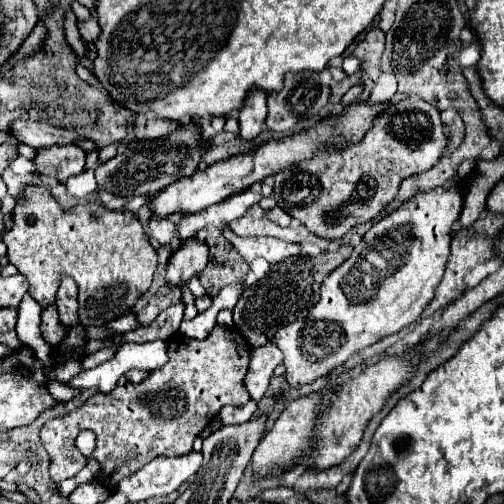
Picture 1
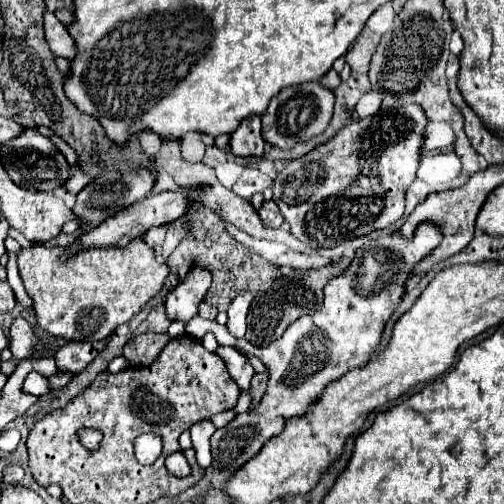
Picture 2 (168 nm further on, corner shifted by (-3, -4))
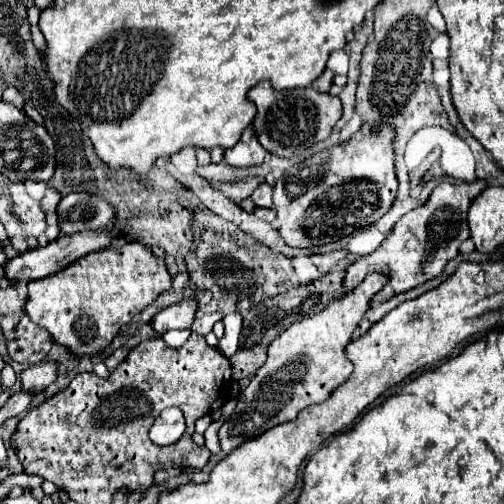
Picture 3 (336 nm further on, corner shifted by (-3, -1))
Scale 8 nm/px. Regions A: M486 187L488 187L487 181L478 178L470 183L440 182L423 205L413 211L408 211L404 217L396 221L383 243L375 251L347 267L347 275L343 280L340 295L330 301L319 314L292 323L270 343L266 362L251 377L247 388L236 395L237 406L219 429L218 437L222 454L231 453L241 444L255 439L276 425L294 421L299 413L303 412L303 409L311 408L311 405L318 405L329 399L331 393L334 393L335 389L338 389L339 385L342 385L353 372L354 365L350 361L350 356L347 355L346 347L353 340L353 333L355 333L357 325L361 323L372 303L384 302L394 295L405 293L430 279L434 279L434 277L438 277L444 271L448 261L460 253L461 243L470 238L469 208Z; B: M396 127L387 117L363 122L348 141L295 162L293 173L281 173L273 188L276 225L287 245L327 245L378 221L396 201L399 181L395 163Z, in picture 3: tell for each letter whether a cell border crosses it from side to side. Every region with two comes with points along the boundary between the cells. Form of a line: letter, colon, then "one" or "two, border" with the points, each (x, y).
A: two, border (342, 292), (352, 288), (370, 271), (379, 270), (388, 278), (371, 298), (372, 302)
B: one

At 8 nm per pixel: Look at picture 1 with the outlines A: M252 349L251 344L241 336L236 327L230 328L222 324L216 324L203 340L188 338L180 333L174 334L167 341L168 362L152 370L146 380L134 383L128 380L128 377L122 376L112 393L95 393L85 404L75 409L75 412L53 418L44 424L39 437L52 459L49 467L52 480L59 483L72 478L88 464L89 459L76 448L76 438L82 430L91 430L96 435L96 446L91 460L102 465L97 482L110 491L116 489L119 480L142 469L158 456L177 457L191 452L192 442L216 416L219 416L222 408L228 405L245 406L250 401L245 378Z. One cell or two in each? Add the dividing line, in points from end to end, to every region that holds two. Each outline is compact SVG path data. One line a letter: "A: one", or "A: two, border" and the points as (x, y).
A: one

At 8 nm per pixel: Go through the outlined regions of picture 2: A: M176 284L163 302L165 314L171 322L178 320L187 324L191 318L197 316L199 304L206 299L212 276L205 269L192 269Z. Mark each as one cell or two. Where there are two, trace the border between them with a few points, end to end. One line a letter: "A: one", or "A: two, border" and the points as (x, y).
A: one

